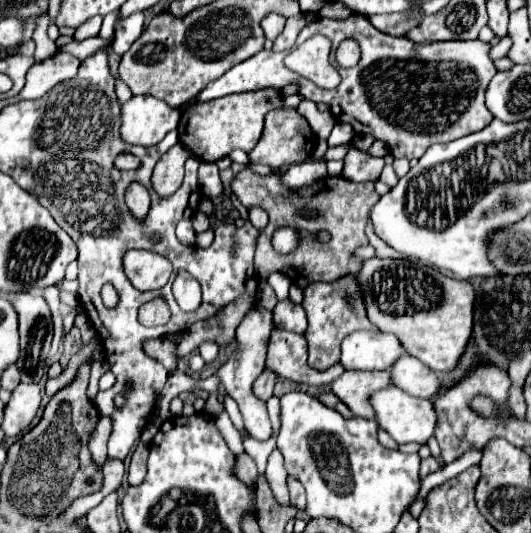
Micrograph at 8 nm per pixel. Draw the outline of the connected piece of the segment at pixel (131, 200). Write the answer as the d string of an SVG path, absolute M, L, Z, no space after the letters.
M130 184L126 190L126 206L130 208L132 216L142 220L146 218L151 204L151 198L148 190L142 188L142 184Z

